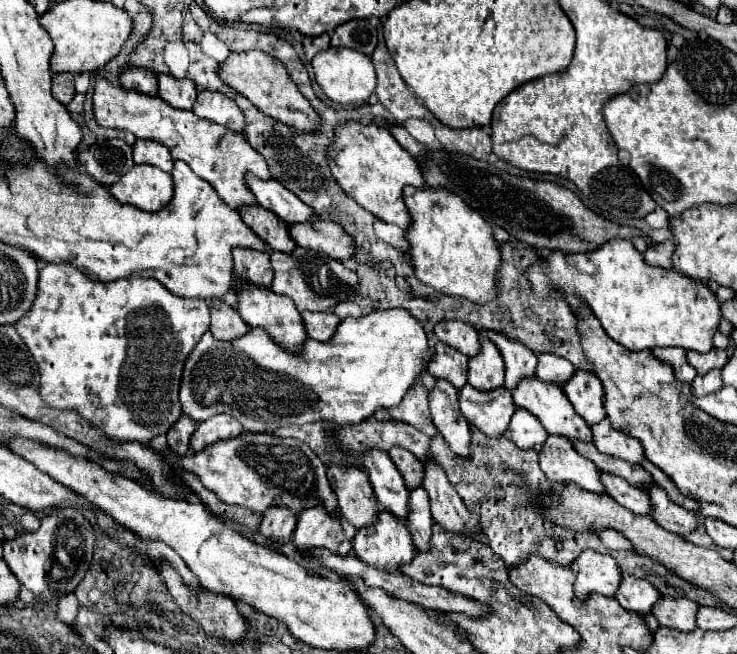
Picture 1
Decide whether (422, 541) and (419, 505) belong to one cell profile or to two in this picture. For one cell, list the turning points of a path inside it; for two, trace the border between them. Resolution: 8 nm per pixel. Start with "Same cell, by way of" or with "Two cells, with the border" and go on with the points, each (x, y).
Same cell, by way of (423, 522)

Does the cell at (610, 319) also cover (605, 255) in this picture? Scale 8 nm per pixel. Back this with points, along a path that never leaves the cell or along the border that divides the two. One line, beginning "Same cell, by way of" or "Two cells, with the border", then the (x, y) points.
Same cell, by way of (601, 309)

